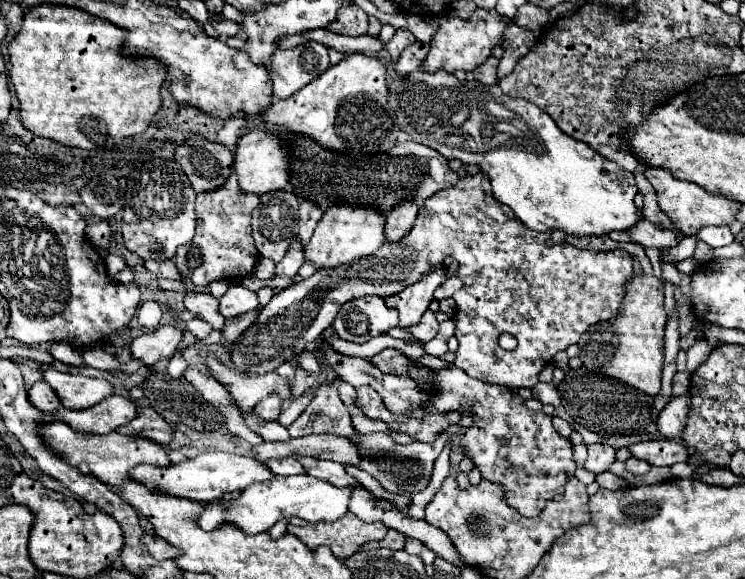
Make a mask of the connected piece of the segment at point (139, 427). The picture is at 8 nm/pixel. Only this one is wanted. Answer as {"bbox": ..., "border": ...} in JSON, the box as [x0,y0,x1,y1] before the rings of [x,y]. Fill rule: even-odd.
{"bbox":[117,407,175,445],"border":[[[143,407],[131,423],[119,427],[117,431],[125,433],[125,435],[147,437],[147,439],[159,441],[161,445],[167,445],[173,439],[175,425],[167,425],[167,421],[163,421],[163,415],[159,415],[155,409]]]}

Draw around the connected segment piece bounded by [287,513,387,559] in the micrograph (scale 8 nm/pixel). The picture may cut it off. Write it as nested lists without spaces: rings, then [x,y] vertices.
[[[347,513],[343,519],[337,521],[299,521],[291,517],[287,525],[287,533],[295,533],[309,549],[319,545],[327,545],[335,557],[345,559],[357,551],[357,547],[379,541],[387,535],[383,525],[363,523],[353,513]]]

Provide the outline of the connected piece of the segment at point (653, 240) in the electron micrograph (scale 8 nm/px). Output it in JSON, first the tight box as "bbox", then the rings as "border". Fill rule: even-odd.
{"bbox":[627,219,681,249],"border":[[[647,219],[639,221],[639,225],[635,225],[635,229],[627,229],[627,235],[641,243],[645,249],[653,247],[653,249],[667,249],[667,247],[675,247],[681,241],[681,235],[677,235],[671,229],[665,229],[661,225],[655,225]]]}

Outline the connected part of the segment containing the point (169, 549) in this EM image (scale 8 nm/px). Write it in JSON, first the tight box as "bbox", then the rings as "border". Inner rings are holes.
{"bbox":[141,531,179,561],"border":[[[149,531],[143,533],[141,543],[147,547],[149,555],[155,557],[157,561],[163,561],[163,559],[175,559],[175,557],[179,555],[179,549],[175,549],[175,547],[169,545],[165,539],[161,539],[159,535],[149,533]]]}

